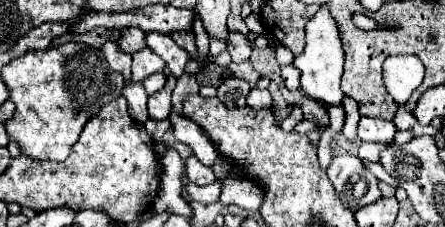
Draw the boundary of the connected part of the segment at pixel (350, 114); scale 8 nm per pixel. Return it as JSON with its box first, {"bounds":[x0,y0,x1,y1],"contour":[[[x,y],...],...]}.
{"bounds":[340,97,360,143],"contour":[[[344,97],[340,105],[344,107],[344,129],[342,129],[342,133],[344,133],[344,137],[346,137],[348,141],[352,141],[352,143],[354,143],[354,139],[356,139],[358,119],[360,119],[358,103],[356,103],[354,99],[350,99],[350,97]]]}

